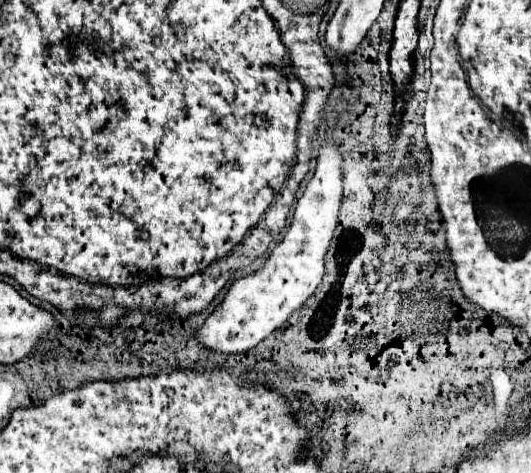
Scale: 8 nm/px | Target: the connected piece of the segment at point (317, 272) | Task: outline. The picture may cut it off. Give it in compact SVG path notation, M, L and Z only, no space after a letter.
M324 144L320 150L318 166L308 182L302 198L298 200L294 220L284 240L268 256L264 268L252 276L240 278L230 286L224 302L210 314L204 326L198 330L198 340L202 346L224 352L238 354L254 348L260 340L270 336L280 328L288 316L302 308L308 296L320 286L324 276L324 256L332 240L332 232L338 220L338 208L342 202L342 156L334 144Z

